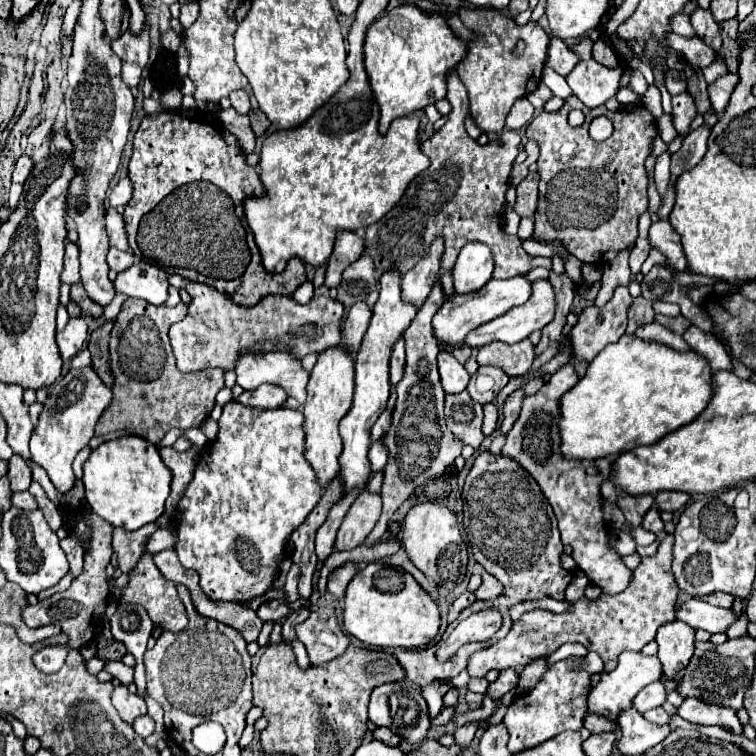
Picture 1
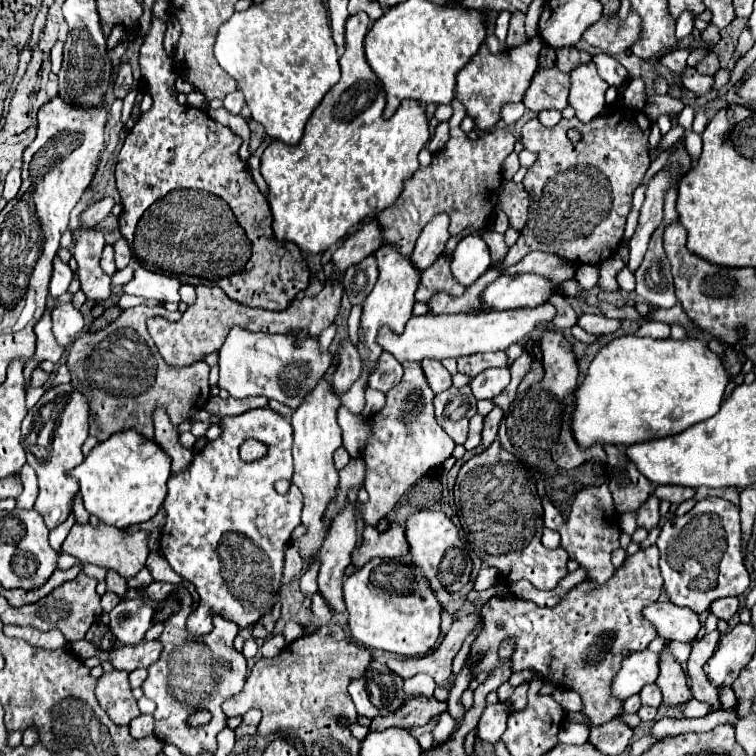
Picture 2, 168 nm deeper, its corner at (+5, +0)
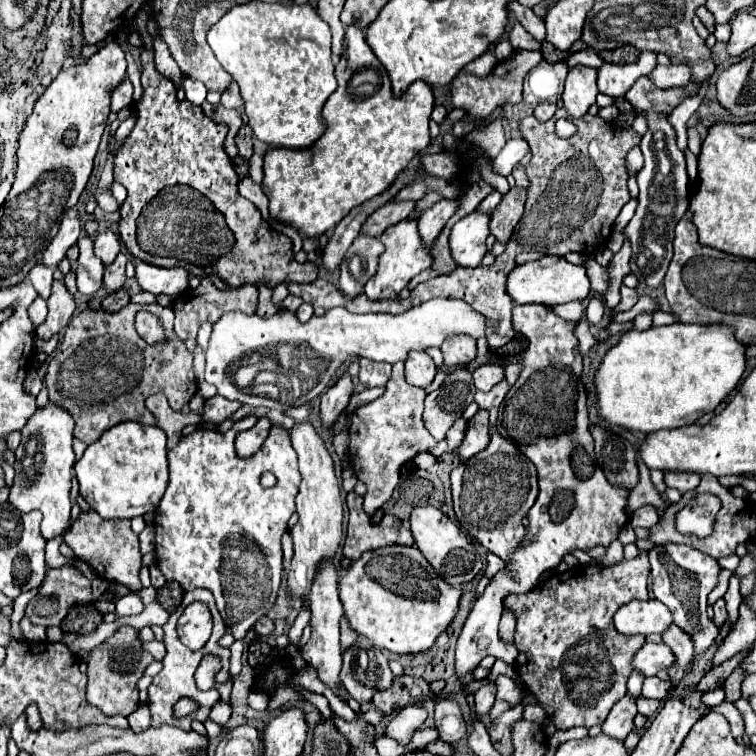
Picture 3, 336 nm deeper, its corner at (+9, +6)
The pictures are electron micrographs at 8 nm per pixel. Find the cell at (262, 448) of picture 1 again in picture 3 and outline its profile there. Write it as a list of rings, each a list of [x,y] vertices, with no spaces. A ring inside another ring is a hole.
[[[246,415],[236,421],[230,431],[218,433],[214,429],[196,429],[192,435],[182,437],[176,449],[168,451],[170,481],[168,489],[156,509],[156,557],[158,567],[166,579],[178,581],[182,589],[190,591],[194,587],[204,587],[212,591],[218,611],[224,617],[236,639],[242,639],[248,629],[270,611],[276,601],[280,575],[282,575],[282,547],[280,537],[288,529],[288,519],[296,511],[294,497],[300,485],[300,473],[296,465],[296,453],[290,445],[290,435],[286,429],[272,425],[270,435],[262,449],[248,459],[236,457],[234,437],[258,423],[258,417]],[[272,471],[278,477],[276,487],[266,489],[260,485],[260,475]]]

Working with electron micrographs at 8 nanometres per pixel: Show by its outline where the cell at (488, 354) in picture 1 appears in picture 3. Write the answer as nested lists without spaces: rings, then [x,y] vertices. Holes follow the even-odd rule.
[[[448,337],[440,349],[448,367],[466,365],[476,357],[476,341],[472,337]]]

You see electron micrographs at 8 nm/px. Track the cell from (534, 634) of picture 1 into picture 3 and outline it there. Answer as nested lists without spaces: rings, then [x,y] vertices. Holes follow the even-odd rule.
[[[640,551],[632,561],[620,561],[618,565],[578,565],[566,573],[556,573],[546,581],[538,583],[524,595],[504,597],[504,609],[512,611],[518,619],[516,625],[516,671],[526,689],[538,697],[546,715],[554,721],[556,729],[570,729],[582,725],[586,729],[602,725],[612,705],[626,695],[626,681],[632,673],[630,657],[638,647],[644,645],[644,637],[626,637],[616,631],[612,617],[618,607],[634,601],[648,599],[648,577],[650,561],[648,553]]]

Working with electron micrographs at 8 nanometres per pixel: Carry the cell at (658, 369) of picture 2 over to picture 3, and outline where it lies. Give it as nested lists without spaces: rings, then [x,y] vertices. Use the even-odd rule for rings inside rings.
[[[672,323],[668,327],[650,327],[648,331],[626,331],[620,341],[610,347],[594,375],[598,397],[598,417],[610,425],[630,431],[652,433],[674,429],[698,421],[704,413],[714,411],[722,399],[738,385],[744,373],[744,345],[734,339],[734,331],[726,325],[686,325]]]

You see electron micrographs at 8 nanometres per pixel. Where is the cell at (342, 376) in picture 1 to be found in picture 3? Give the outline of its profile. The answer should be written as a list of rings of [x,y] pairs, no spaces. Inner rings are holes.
[[[310,421],[296,423],[290,429],[290,437],[294,451],[298,453],[302,483],[300,483],[300,493],[296,497],[296,511],[300,519],[290,529],[290,535],[294,539],[294,557],[292,557],[292,571],[288,575],[288,595],[304,599],[310,593],[310,585],[316,575],[318,563],[326,557],[332,557],[340,543],[342,499],[340,499],[340,485],[334,475],[334,461],[326,449],[324,437],[314,429],[314,425]]]

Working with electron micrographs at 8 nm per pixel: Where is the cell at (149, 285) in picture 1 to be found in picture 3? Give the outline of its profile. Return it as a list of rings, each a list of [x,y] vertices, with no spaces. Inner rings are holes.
[[[138,261],[136,263],[136,281],[142,287],[142,291],[154,293],[154,295],[170,295],[178,297],[188,289],[188,271],[182,267],[156,267]]]

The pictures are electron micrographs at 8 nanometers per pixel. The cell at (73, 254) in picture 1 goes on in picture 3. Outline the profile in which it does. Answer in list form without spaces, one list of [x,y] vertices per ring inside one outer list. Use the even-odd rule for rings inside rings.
[[[44,263],[34,265],[32,271],[28,273],[34,289],[36,289],[38,295],[44,297],[44,299],[50,297],[50,287],[52,287],[52,283],[54,283],[52,275],[54,275],[54,267],[48,267],[48,265],[44,265]]]

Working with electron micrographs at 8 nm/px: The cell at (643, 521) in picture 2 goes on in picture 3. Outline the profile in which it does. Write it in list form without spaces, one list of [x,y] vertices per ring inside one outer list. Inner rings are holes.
[[[644,505],[640,507],[638,511],[634,511],[632,519],[630,519],[630,525],[632,527],[652,527],[658,523],[658,509],[654,505]]]

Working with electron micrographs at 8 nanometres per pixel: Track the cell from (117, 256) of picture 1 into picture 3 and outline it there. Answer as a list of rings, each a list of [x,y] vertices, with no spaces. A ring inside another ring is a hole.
[[[102,231],[102,233],[96,235],[96,239],[94,239],[94,253],[96,253],[96,257],[102,259],[104,265],[110,265],[114,261],[114,257],[118,255],[118,251],[120,251],[120,243],[118,243],[116,233]]]

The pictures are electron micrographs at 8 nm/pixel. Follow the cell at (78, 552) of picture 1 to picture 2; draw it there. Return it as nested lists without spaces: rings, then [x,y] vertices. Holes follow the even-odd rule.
[[[76,523],[70,531],[70,535],[66,537],[66,541],[62,543],[62,553],[70,553],[70,555],[78,557],[80,563],[92,563],[92,565],[102,563],[104,569],[112,569],[120,577],[130,579],[144,567],[144,561],[150,553],[148,533],[146,531],[126,533],[126,529],[114,529],[114,527],[108,527],[106,523],[100,523],[98,527],[94,527],[90,523],[86,523],[86,525]]]

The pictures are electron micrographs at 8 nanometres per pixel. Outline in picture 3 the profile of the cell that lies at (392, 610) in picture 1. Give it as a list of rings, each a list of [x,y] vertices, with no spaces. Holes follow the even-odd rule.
[[[380,547],[374,551],[366,551],[358,561],[350,565],[346,575],[340,579],[340,601],[344,605],[344,613],[348,617],[350,627],[366,635],[374,647],[388,649],[392,653],[420,653],[428,651],[436,637],[448,627],[458,611],[460,589],[450,587],[438,573],[432,569],[430,563],[424,561],[422,553],[416,547]]]

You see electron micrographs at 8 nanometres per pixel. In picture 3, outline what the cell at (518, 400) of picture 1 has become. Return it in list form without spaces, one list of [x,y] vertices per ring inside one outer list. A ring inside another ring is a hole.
[[[480,409],[468,421],[466,439],[462,441],[462,445],[456,451],[460,455],[460,461],[468,461],[470,457],[474,457],[482,449],[486,449],[488,441],[490,441],[490,435],[488,435],[488,411],[486,409]]]

